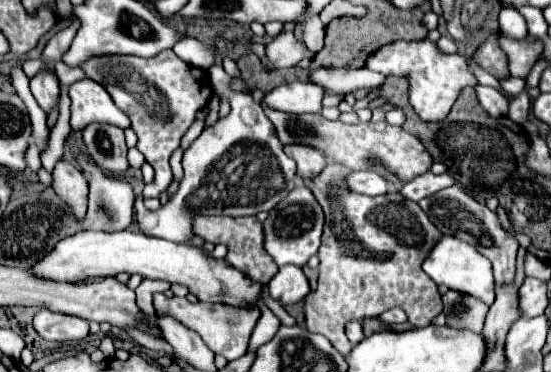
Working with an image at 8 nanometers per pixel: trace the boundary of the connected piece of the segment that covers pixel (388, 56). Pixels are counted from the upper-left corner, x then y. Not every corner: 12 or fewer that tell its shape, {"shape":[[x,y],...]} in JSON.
{"shape":[[431,40],[397,41],[367,68],[409,78],[409,104],[441,122],[465,86],[477,86],[461,54]]}

